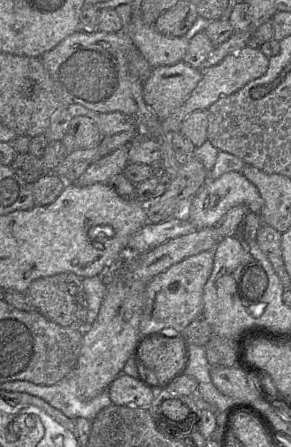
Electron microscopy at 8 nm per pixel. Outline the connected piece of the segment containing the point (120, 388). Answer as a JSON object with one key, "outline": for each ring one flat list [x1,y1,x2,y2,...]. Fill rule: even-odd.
{"outline":[[122,373,110,384,108,392,113,404,137,407,150,407,156,393,141,380]]}

